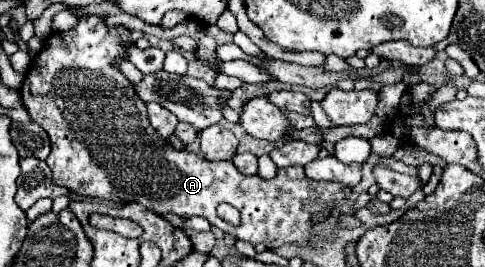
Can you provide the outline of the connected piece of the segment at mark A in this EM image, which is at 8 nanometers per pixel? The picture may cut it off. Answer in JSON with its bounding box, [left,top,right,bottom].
[20,16,352,250]

